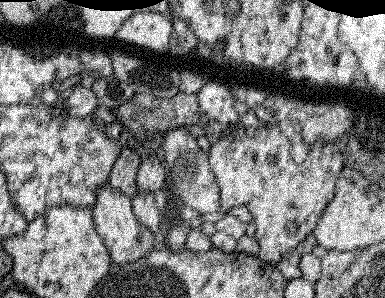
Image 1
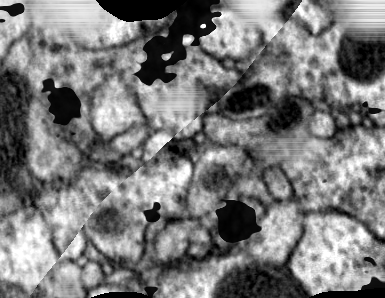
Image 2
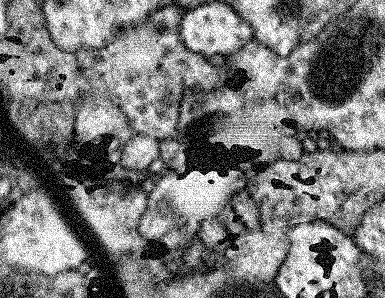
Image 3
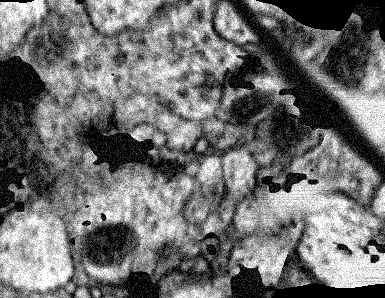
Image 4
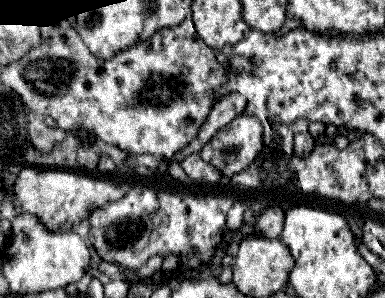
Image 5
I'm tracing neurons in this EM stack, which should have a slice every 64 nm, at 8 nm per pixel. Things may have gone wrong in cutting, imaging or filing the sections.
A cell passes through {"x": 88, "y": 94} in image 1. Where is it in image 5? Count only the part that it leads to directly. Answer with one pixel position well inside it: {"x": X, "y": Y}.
{"x": 305, "y": 143}

